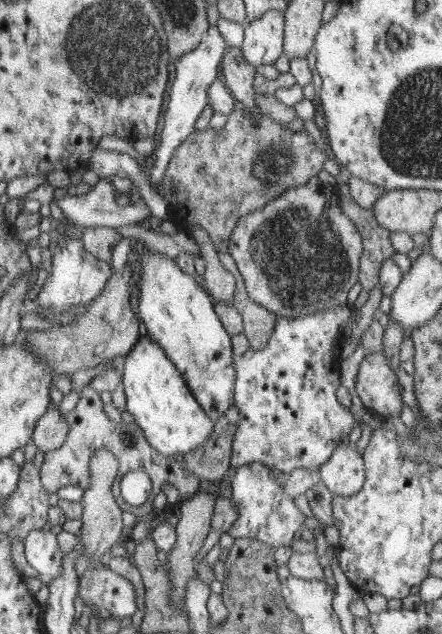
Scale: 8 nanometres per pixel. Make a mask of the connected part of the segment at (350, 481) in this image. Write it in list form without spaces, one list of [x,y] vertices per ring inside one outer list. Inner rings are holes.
[[[341,443],[319,469],[321,481],[338,496],[352,496],[360,492],[365,481],[365,464],[355,445]]]

